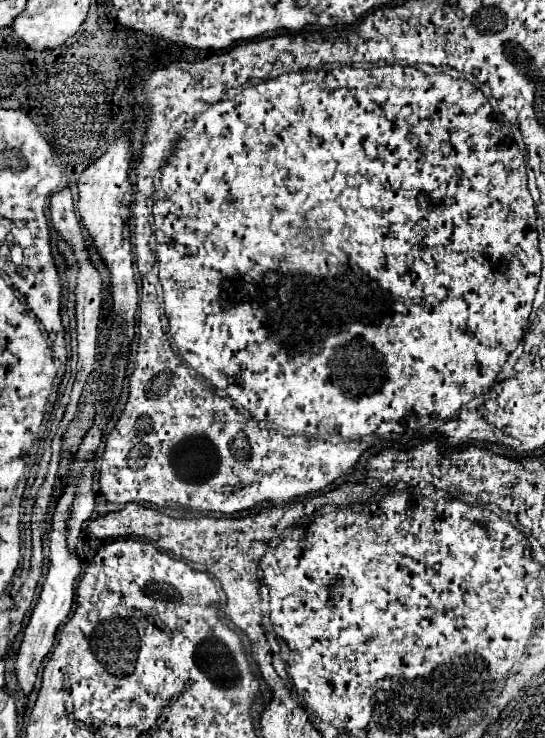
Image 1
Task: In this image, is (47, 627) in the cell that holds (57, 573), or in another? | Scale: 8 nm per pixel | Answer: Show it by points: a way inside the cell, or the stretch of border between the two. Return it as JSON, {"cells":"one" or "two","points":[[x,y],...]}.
{"cells":"one","points":[[57,606]]}

